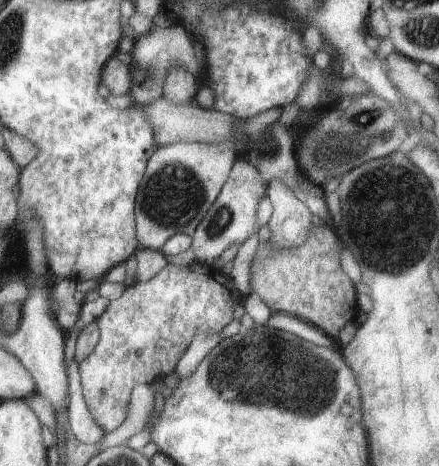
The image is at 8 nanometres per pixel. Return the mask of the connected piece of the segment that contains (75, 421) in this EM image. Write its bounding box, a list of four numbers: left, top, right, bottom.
[66,357,106,445]

